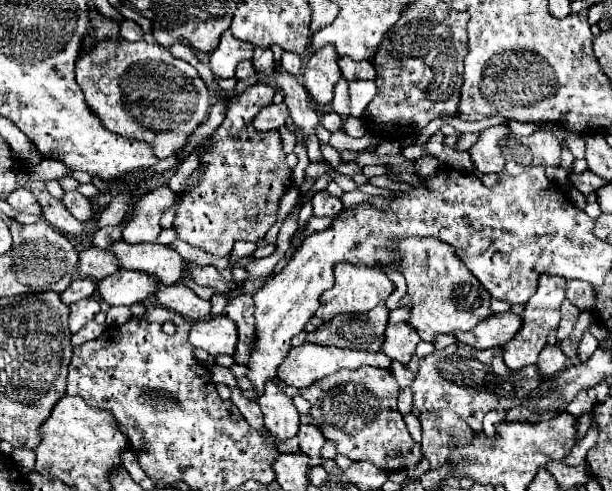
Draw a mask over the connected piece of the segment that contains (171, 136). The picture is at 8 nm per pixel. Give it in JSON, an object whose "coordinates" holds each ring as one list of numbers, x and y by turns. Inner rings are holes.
{"coordinates":[[109,38,99,40,89,54,77,60,75,78,77,78,79,88,85,94,87,104,99,116,103,126,129,140,147,142,157,160,165,160,169,156,179,154,189,134,207,118,211,106,217,102,217,96,213,96,207,90,199,72,189,62,171,56,159,44,147,44,143,40,133,42,133,44,121,38,119,40,109,40]]}

